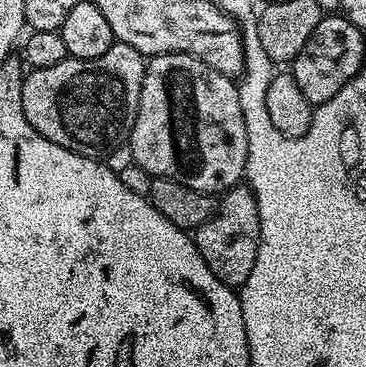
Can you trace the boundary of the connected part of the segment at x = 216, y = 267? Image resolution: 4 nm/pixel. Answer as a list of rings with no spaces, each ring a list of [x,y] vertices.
[[[238,183],[220,194],[212,215],[192,234],[199,255],[203,255],[203,263],[211,267],[211,275],[234,291],[247,283],[247,275],[251,275],[251,267],[255,267],[260,238],[259,207],[252,189],[245,183]]]

